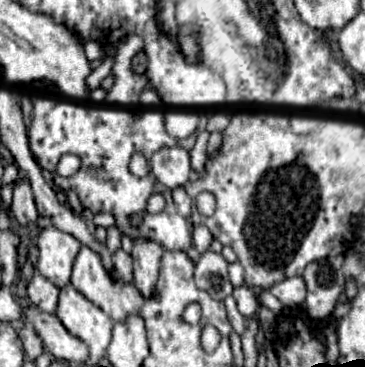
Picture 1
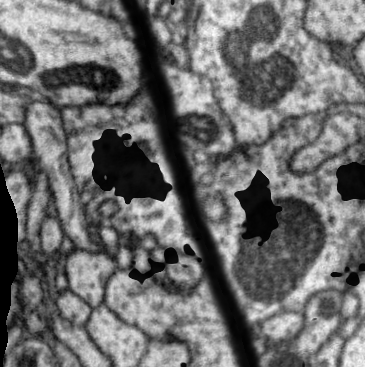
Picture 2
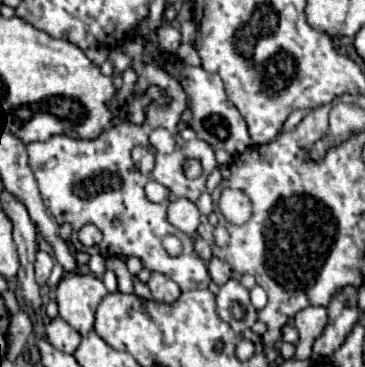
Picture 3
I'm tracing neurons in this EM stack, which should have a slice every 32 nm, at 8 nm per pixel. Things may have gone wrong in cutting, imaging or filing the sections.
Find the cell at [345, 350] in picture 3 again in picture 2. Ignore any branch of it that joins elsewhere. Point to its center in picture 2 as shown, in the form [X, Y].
[325, 366]

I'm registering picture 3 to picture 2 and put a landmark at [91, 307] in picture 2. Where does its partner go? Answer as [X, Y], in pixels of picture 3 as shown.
[81, 336]

